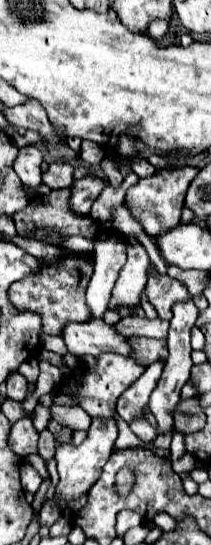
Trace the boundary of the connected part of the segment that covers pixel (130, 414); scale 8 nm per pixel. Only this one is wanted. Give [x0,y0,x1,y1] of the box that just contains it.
[117,360,165,424]

